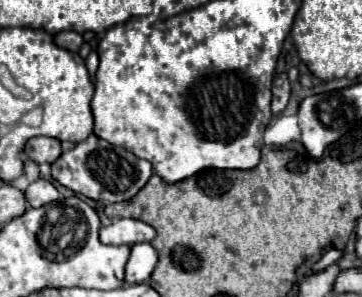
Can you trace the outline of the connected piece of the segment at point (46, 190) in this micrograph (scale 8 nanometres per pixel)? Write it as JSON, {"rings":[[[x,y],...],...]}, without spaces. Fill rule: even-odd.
{"rings":[[[37,179],[27,187],[25,197],[27,197],[27,203],[31,207],[43,207],[43,205],[49,205],[49,203],[57,201],[59,199],[59,191],[51,181]]]}

